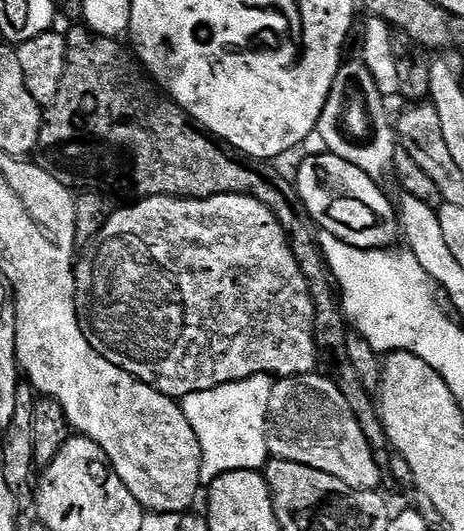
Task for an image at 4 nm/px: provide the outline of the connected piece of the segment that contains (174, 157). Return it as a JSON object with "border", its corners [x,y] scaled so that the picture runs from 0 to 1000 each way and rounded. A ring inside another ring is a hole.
{"border":[[[168,45],[153,58],[142,58],[140,70],[144,73],[144,119],[140,121],[140,143],[131,151],[131,166],[123,173],[123,188],[114,188],[114,196],[99,202],[93,218],[93,237],[101,245],[97,256],[86,256],[84,262],[93,266],[93,290],[88,290],[88,309],[84,315],[97,324],[106,324],[106,331],[114,331],[114,339],[123,339],[131,348],[142,350],[155,362],[205,362],[246,369],[259,365],[261,371],[274,373],[265,377],[297,377],[304,373],[336,373],[353,365],[366,373],[455,373],[461,365],[532,365],[541,373],[552,373],[563,384],[571,384],[597,407],[597,414],[614,429],[619,450],[627,461],[631,482],[640,490],[640,497],[649,505],[649,512],[662,529],[666,542],[666,557],[675,565],[675,640],[679,653],[688,665],[688,680],[694,695],[700,699],[705,710],[718,716],[718,723],[726,723],[726,731],[735,731],[735,746],[744,746],[744,755],[752,759],[752,768],[761,768],[761,776],[769,783],[769,798],[778,798],[778,814],[787,814],[787,829],[795,829],[800,846],[810,851],[825,851],[836,846],[838,834],[834,829],[834,815],[825,804],[825,789],[819,787],[813,770],[810,751],[804,748],[802,736],[787,731],[787,723],[778,723],[778,708],[769,708],[769,693],[761,693],[759,682],[752,678],[752,640],[748,631],[752,627],[752,608],[739,588],[739,571],[735,556],[726,544],[722,522],[713,516],[713,501],[705,495],[700,475],[692,467],[692,452],[688,450],[690,429],[688,424],[675,414],[675,407],[666,407],[666,399],[657,392],[657,384],[649,377],[642,356],[625,333],[608,335],[597,322],[591,320],[591,311],[578,309],[573,303],[539,298],[537,292],[524,290],[511,279],[496,275],[485,264],[466,260],[461,252],[446,250],[435,237],[427,235],[412,224],[401,211],[390,205],[375,188],[358,183],[349,169],[334,160],[332,153],[313,137],[306,124],[300,121],[297,109],[263,77],[246,72],[218,72],[211,64],[198,64],[188,55],[185,47]],[[127,234],[153,234],[153,249],[144,260],[127,260],[123,256],[123,241]]]}

